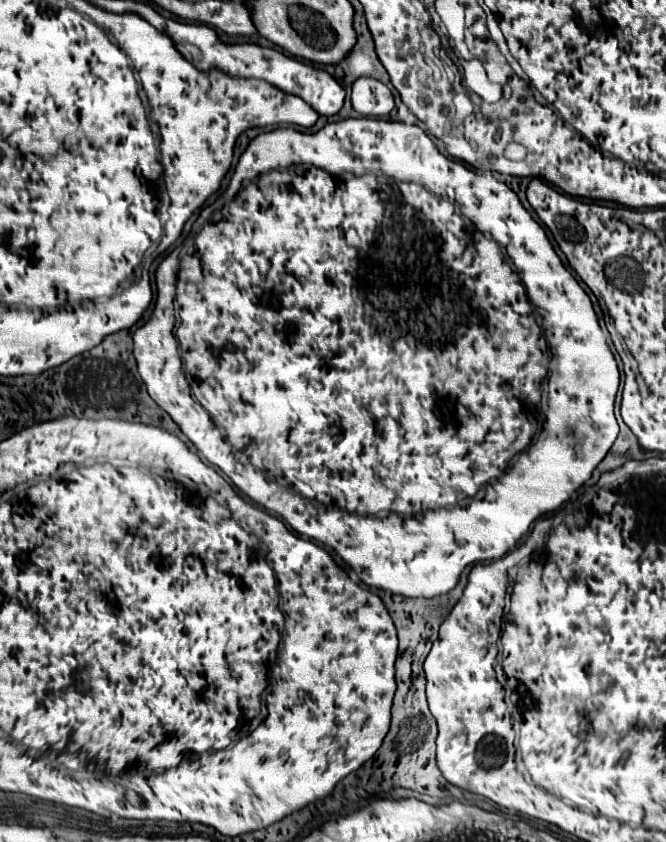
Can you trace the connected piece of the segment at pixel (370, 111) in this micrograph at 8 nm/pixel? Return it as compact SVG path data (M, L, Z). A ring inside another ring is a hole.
M358 77L352 83L352 107L366 117L386 117L394 109L390 89L372 77Z

